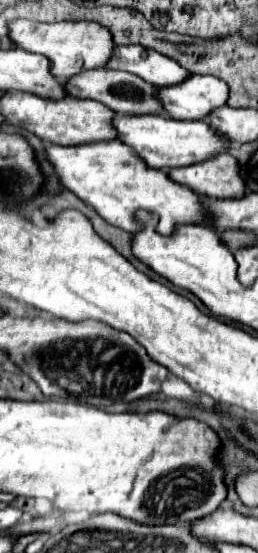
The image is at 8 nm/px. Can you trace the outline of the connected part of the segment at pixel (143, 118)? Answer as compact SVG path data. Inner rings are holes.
M140 114L140 116L120 116L112 118L112 126L118 132L118 140L130 146L138 158L142 158L150 168L164 170L172 166L188 166L192 162L202 162L204 158L212 158L220 148L228 148L208 124L206 120L174 120L166 114Z

